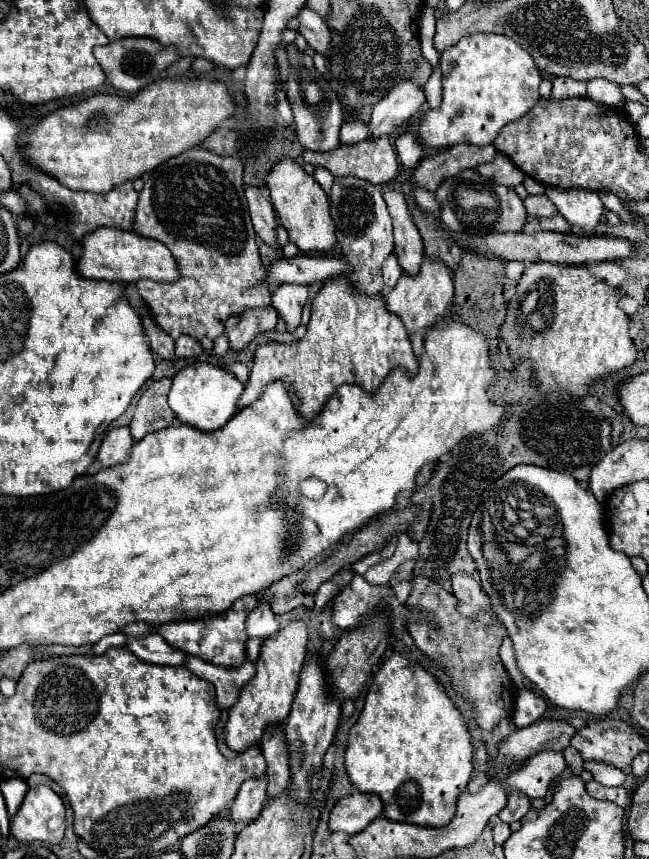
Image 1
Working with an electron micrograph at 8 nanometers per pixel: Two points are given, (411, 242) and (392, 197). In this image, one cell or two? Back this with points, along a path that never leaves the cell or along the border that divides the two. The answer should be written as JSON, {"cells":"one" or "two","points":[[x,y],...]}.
{"cells":"one","points":[[408,234]]}

